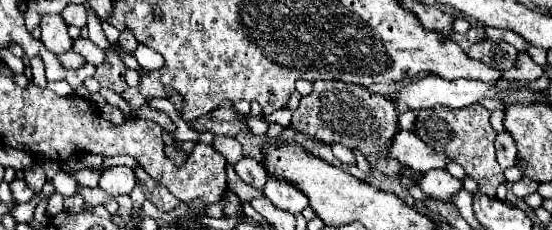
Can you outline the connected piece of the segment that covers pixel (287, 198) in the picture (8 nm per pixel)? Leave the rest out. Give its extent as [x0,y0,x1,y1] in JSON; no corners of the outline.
[263,178,309,214]

